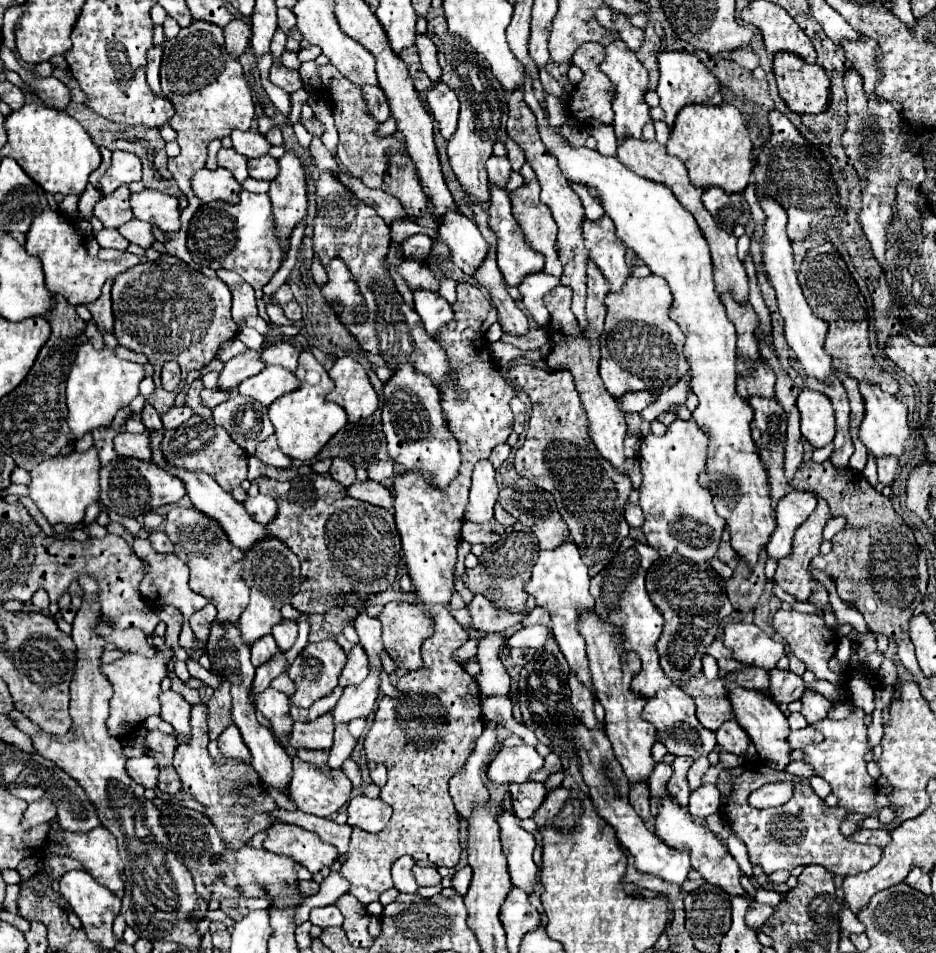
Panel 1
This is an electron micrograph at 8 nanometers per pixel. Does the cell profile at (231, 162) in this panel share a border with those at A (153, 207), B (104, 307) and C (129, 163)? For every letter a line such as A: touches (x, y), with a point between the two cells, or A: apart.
A: apart
B: apart
C: apart

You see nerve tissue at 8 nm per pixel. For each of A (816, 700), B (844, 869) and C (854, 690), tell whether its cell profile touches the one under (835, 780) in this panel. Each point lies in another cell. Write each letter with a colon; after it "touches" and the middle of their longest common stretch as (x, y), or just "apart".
A: touches (819, 719)
B: touches (843, 808)
C: touches (861, 709)

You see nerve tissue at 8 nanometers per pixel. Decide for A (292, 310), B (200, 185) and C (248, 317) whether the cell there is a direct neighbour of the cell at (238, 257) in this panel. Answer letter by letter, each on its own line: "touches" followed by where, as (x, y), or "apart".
A: apart
B: touches (223, 200)
C: touches (241, 277)

